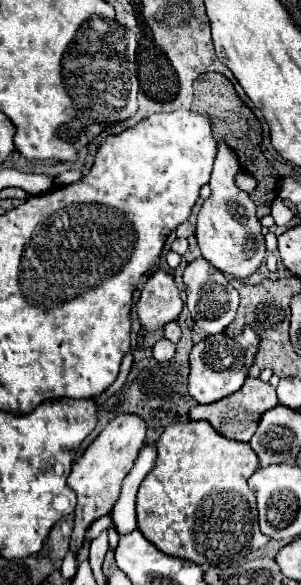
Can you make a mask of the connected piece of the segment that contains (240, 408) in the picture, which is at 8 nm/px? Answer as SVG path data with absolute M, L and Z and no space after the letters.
M247 378L243 388L231 396L225 396L223 400L215 402L215 404L207 404L207 406L193 406L189 410L189 420L207 420L213 424L213 428L225 436L225 438L231 438L231 440L239 440L239 442L249 442L255 428L257 428L257 422L261 418L261 414L269 408L275 408L279 402L277 402L277 394L275 394L275 388L267 382L261 382L259 378Z

